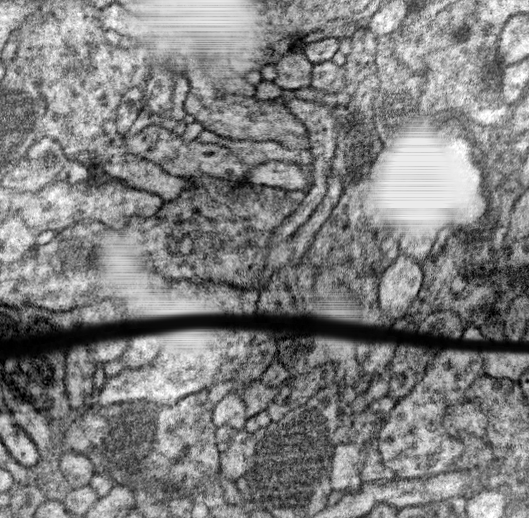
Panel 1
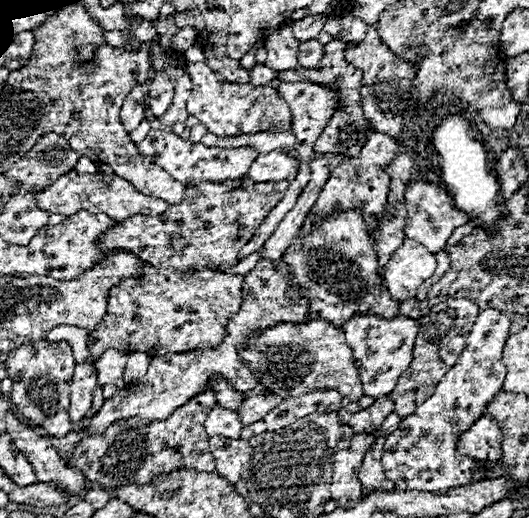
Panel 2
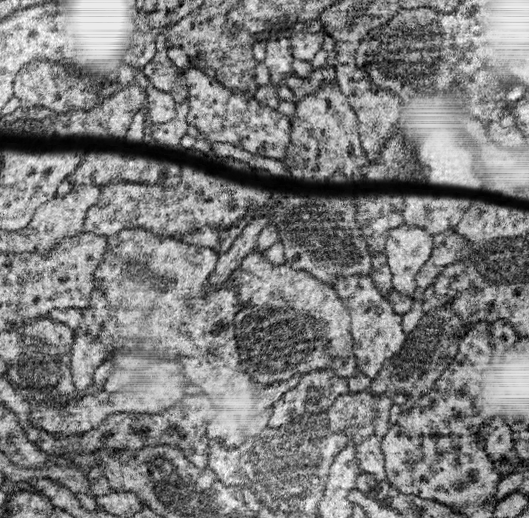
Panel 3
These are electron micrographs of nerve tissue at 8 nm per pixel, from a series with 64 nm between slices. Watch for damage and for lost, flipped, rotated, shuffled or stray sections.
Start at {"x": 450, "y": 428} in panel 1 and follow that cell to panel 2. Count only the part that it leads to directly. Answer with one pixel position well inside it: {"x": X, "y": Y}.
{"x": 485, "y": 442}

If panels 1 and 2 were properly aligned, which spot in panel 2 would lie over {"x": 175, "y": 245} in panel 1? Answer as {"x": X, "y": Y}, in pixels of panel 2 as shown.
{"x": 171, "y": 243}

